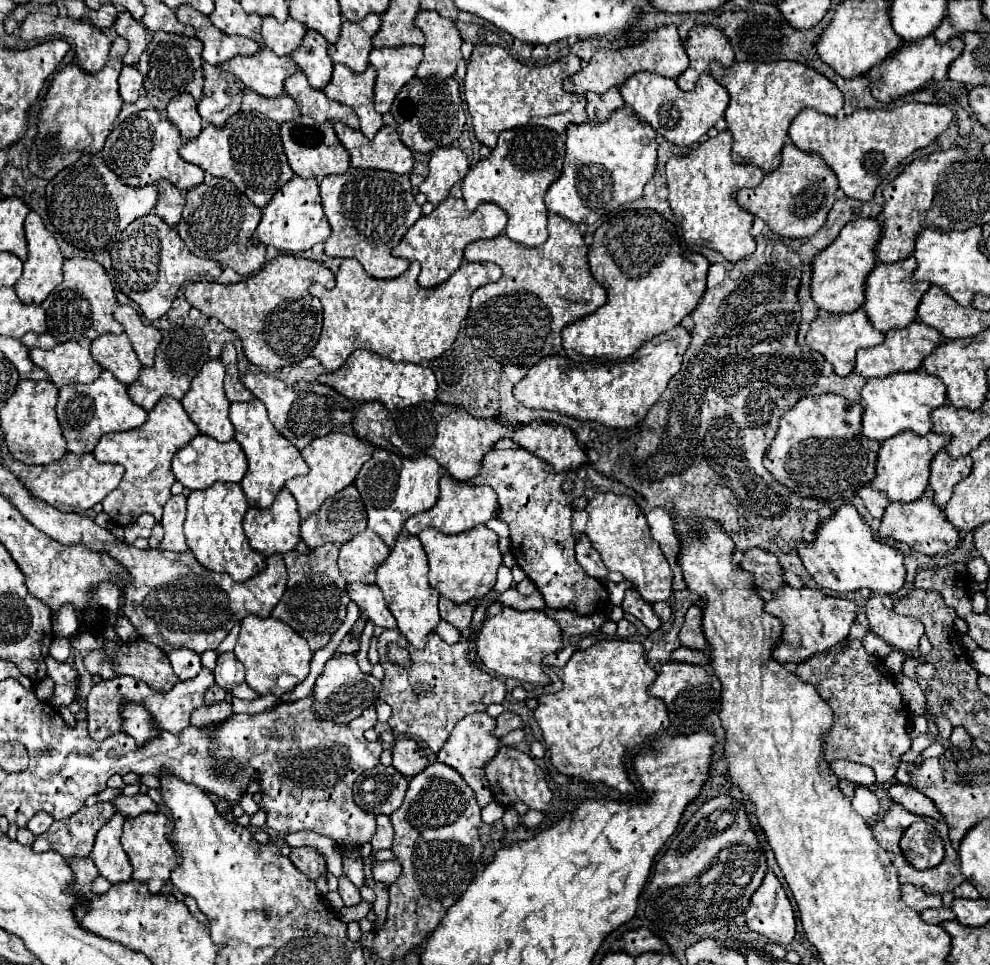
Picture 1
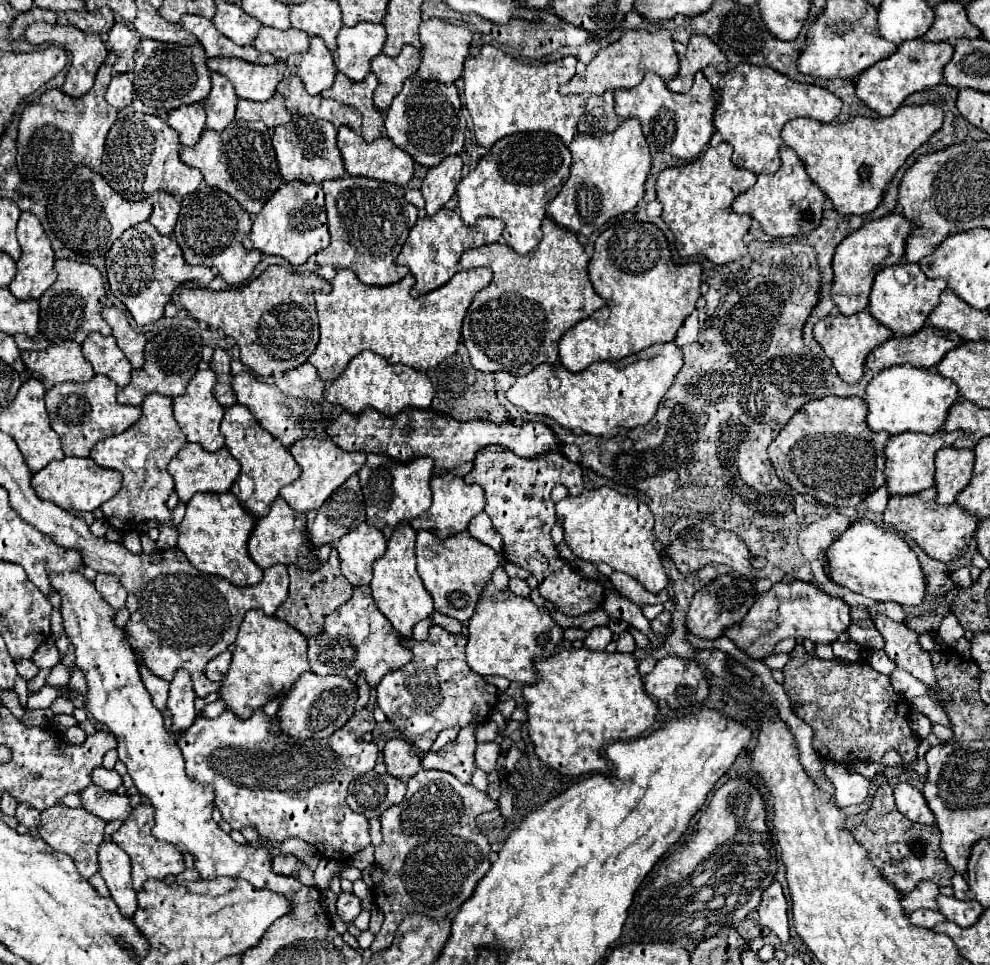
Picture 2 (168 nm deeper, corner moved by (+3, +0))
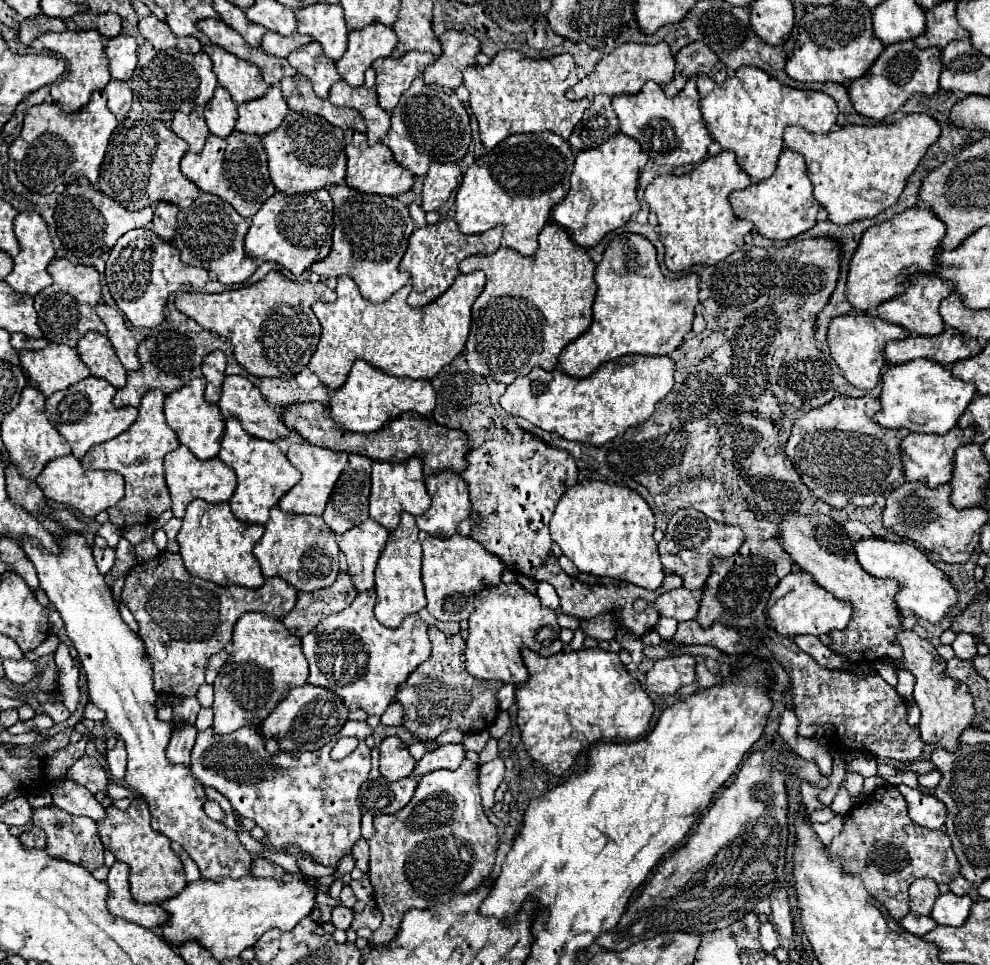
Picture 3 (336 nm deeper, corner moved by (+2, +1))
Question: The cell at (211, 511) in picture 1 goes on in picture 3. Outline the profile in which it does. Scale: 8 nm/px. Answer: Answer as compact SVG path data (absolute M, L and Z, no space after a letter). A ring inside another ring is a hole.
M193 500L187 506L183 516L183 526L177 534L179 552L183 556L185 568L203 580L215 582L219 586L245 586L259 588L265 582L261 574L259 562L253 556L253 546L261 540L263 526L261 524L245 524L229 508L229 502L209 504L205 500Z

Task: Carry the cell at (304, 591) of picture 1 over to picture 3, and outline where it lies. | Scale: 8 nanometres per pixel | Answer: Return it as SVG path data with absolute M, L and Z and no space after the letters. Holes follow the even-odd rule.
M339 572L337 580L317 592L299 592L295 608L283 618L283 624L291 634L303 638L309 634L323 616L339 612L347 608L357 596L355 586L351 584L351 576L347 572Z

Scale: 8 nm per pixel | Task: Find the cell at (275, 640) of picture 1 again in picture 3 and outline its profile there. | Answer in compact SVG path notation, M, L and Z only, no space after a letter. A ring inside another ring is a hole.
M259 612L243 614L233 628L233 652L213 682L213 730L217 734L229 734L249 724L261 724L289 690L305 686L307 678L309 668L301 640L293 636L279 618Z

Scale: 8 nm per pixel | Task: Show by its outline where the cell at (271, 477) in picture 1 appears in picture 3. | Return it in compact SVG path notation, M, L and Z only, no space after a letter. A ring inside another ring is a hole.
M237 418L225 420L225 434L221 440L219 458L231 466L237 474L237 486L229 504L233 514L249 524L265 524L269 518L269 510L279 502L279 498L299 482L301 472L291 466L287 456L275 442L265 442L241 428Z

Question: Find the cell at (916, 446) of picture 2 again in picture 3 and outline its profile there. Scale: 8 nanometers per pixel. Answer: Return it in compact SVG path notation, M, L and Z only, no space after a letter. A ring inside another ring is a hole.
M951 428L947 434L937 436L937 434L909 434L901 442L901 460L903 460L903 472L905 472L905 482L919 482L925 480L927 488L937 488L941 484L947 484L951 480L951 464L953 464L953 454L959 446L969 444L973 438L973 428Z

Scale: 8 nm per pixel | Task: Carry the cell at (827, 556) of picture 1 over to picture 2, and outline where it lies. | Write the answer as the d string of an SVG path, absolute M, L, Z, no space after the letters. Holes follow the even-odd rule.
M854 521L826 551L828 557L828 575L832 581L836 581L842 587L848 587L854 593L860 593L872 601L894 601L898 605L908 605L908 607L916 607L922 605L924 595L926 595L926 579L920 567L920 561L916 557L916 553L908 547L908 543L886 529L876 527L872 521Z

